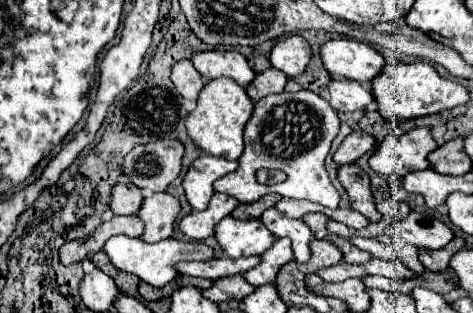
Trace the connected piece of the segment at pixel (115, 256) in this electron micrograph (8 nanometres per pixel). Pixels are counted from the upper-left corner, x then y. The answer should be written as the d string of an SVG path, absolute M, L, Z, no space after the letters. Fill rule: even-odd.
M110 237L106 241L106 245L102 247L102 251L108 255L110 263L126 273L132 273L136 277L140 277L144 283L150 283L154 287L164 287L168 281L172 281L176 275L174 265L178 261L208 261L212 259L212 249L206 247L200 241L178 241L174 237L168 237L166 241L158 241L158 243L146 243L140 239L130 239L130 237Z

